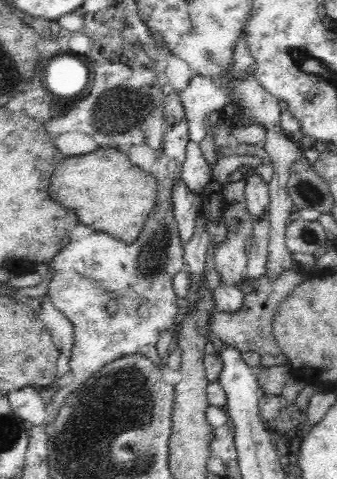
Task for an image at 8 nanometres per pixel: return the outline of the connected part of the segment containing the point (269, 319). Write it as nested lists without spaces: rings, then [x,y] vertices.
[[[294,261],[294,264],[295,266],[284,270],[276,278],[270,278],[267,275],[267,270],[262,276],[258,276],[254,280],[245,276],[243,280],[236,284],[236,287],[244,293],[242,308],[236,310],[236,312],[219,311],[212,318],[211,330],[224,345],[233,346],[242,353],[252,351],[259,354],[260,365],[258,370],[260,372],[274,368],[274,366],[289,364],[288,358],[277,345],[273,335],[273,320],[280,303],[295,289],[295,286],[308,278],[308,274],[302,270],[296,261]]]

